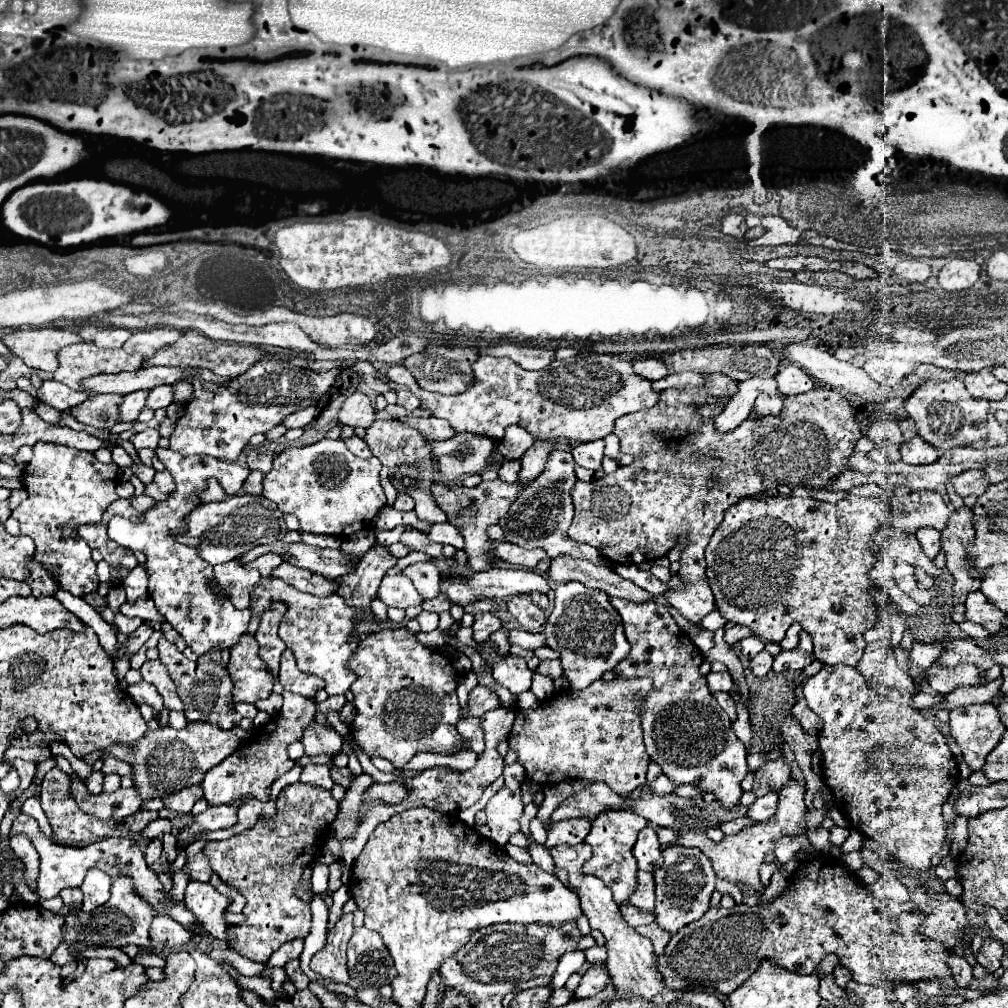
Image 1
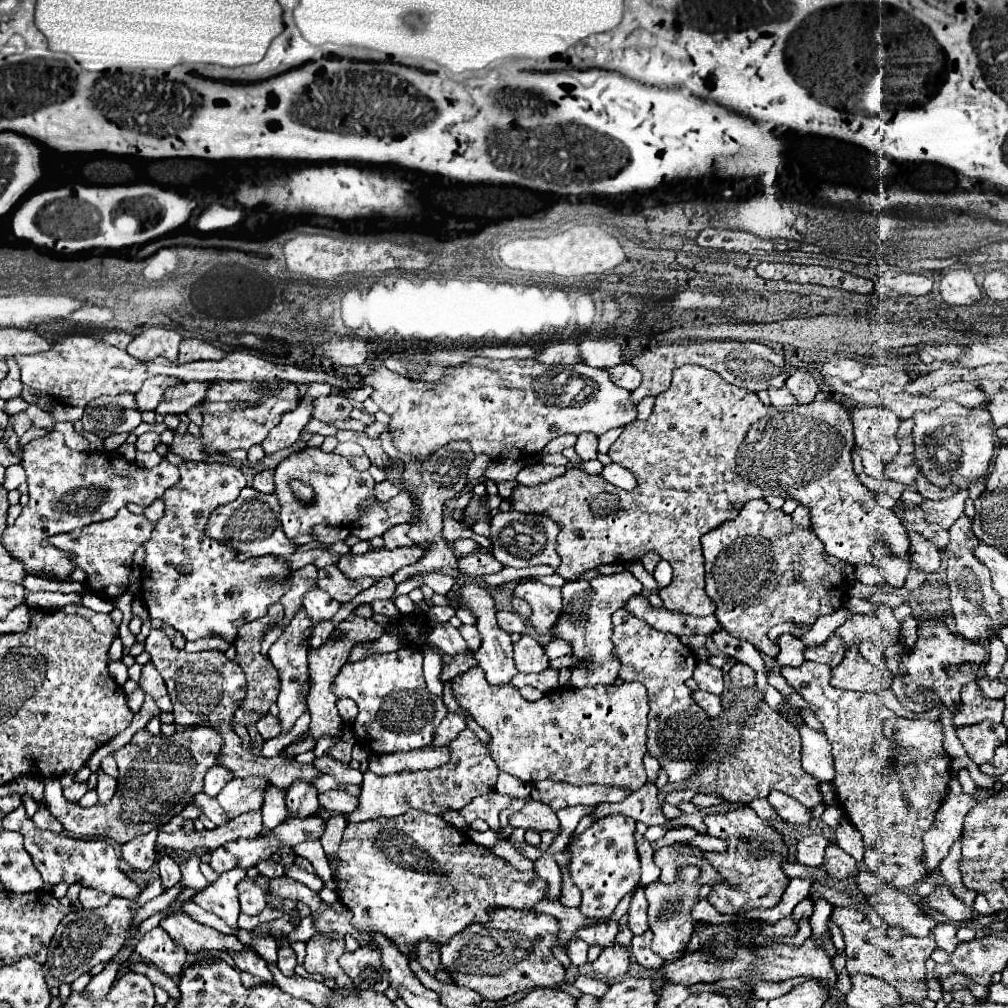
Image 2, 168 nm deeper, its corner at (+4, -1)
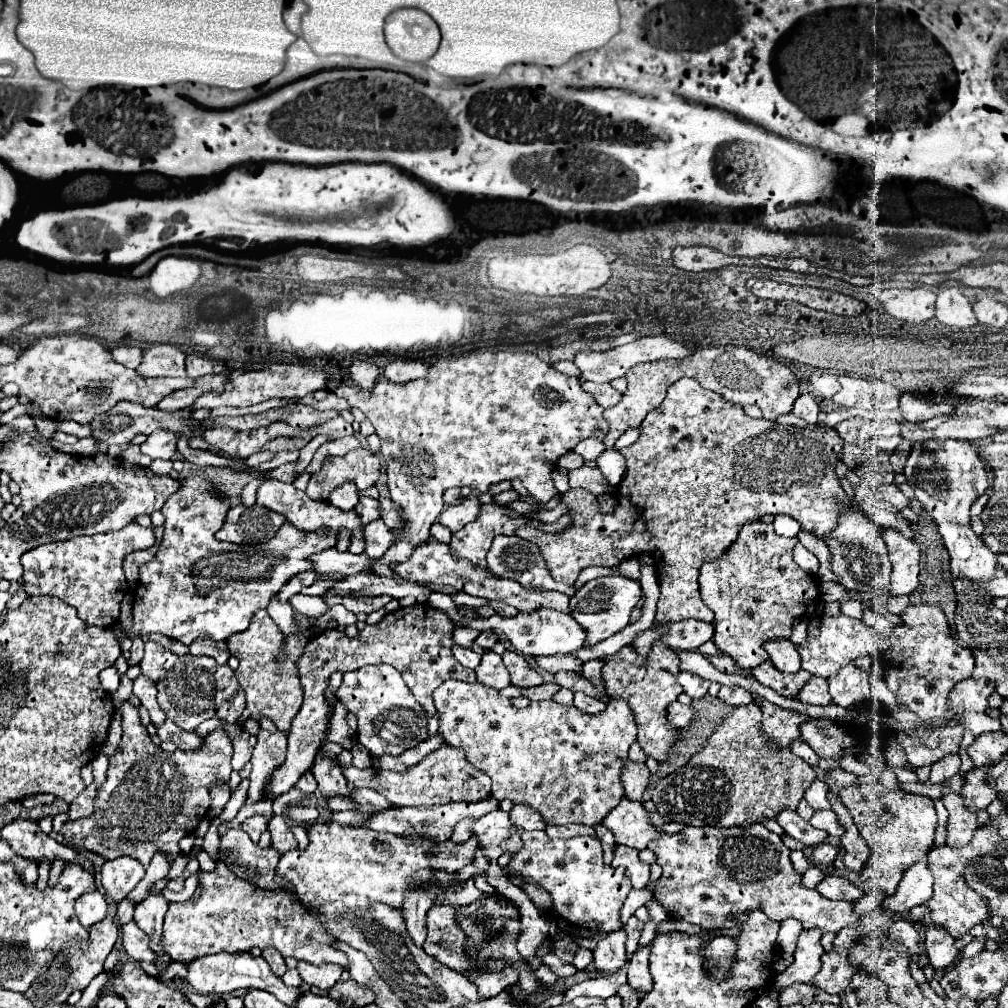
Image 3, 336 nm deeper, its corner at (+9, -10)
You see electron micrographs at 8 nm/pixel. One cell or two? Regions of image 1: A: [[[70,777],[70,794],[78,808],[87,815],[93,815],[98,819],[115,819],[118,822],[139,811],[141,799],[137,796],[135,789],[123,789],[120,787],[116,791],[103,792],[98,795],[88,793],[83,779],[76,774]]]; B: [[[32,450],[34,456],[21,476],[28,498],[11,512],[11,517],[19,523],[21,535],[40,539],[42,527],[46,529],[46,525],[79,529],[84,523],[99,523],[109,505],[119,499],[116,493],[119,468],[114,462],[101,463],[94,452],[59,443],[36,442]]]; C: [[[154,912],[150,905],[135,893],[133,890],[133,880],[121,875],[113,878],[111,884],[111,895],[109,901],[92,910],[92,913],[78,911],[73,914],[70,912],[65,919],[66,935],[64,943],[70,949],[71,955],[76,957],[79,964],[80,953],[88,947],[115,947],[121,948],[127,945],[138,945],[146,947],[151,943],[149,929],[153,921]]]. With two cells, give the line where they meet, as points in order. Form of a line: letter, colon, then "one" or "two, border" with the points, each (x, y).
A: one
B: one
C: one

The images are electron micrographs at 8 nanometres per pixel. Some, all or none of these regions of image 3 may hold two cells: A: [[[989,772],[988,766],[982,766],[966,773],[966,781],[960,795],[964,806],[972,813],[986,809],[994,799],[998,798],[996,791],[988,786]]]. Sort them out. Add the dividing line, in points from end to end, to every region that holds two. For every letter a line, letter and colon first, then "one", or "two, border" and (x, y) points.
A: one

